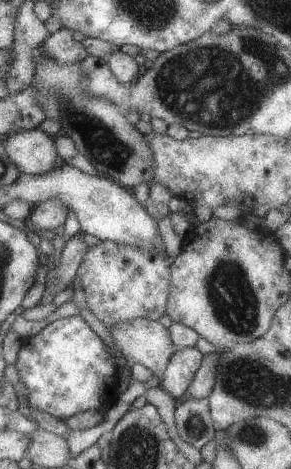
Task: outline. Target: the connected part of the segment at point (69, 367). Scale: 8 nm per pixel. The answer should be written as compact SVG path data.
M81 316L56 320L37 335L26 336L16 362L21 381L29 391L30 409L62 420L86 411L107 414L120 396L119 367L101 337Z

